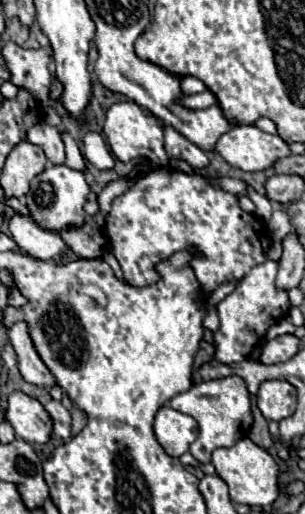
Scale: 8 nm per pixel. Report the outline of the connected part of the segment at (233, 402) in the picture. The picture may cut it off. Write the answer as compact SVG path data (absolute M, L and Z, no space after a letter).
M228 376L220 382L202 382L198 386L192 386L182 394L182 400L178 400L178 394L168 402L178 412L190 414L198 422L198 438L190 444L190 454L206 464L210 462L210 454L220 446L232 446L240 438L248 436L250 424L252 424L252 410L250 410L250 394L242 378Z

